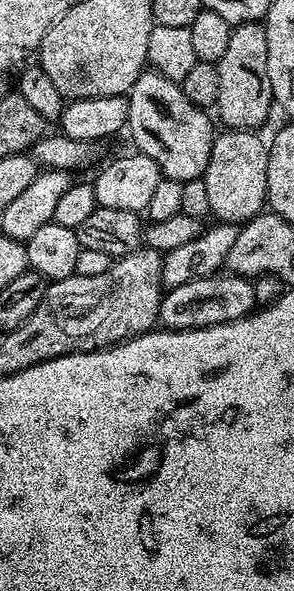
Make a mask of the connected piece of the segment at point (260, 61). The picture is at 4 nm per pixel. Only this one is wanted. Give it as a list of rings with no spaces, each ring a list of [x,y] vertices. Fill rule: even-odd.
[[[264,23],[238,24],[227,38],[227,50],[217,60],[219,74],[219,98],[215,112],[221,115],[226,129],[260,129],[260,124],[269,116],[269,107],[274,107],[271,82],[267,78],[267,34]]]

